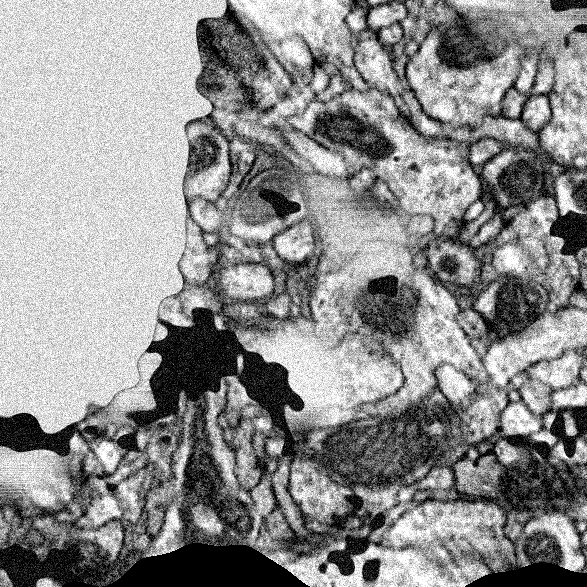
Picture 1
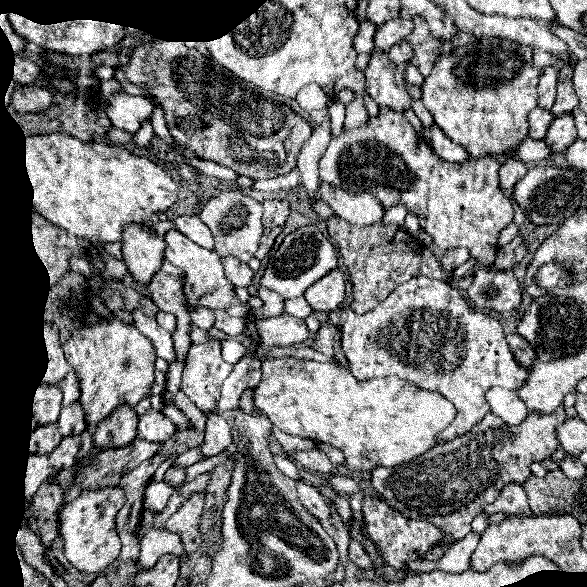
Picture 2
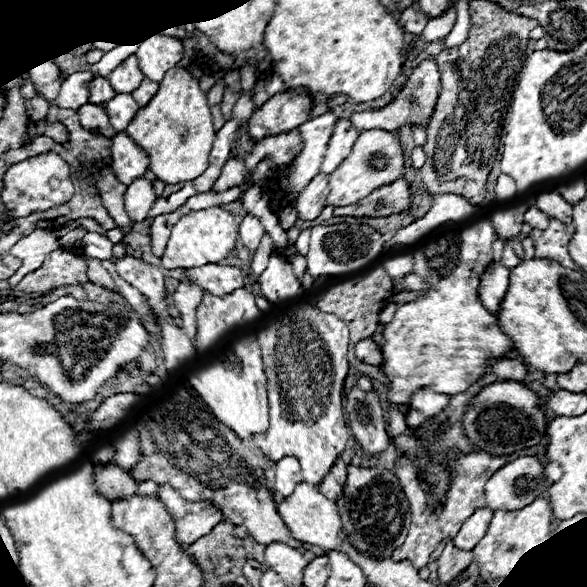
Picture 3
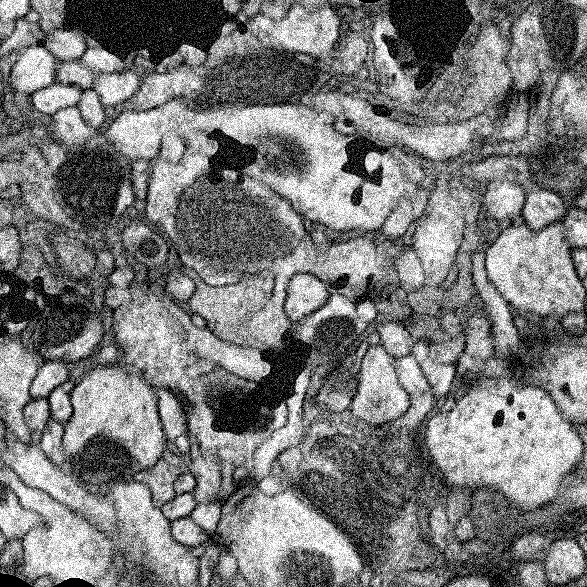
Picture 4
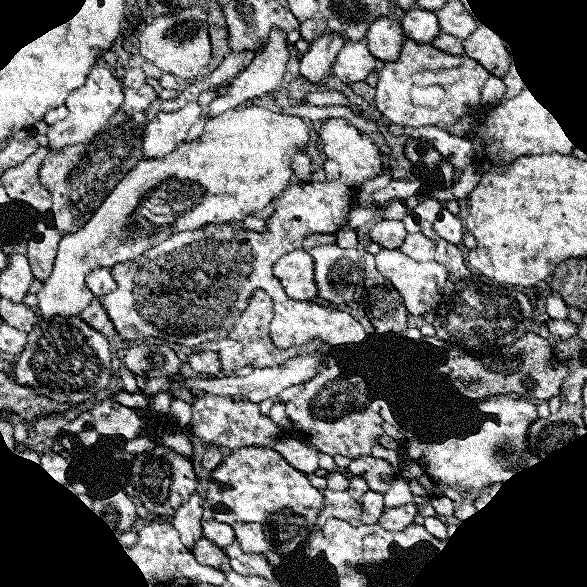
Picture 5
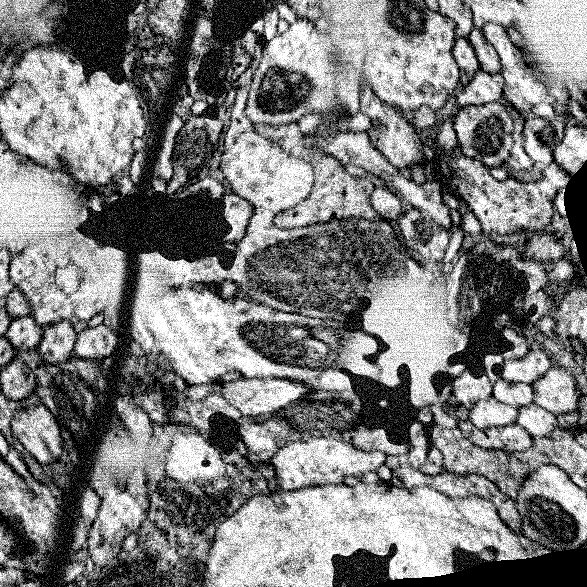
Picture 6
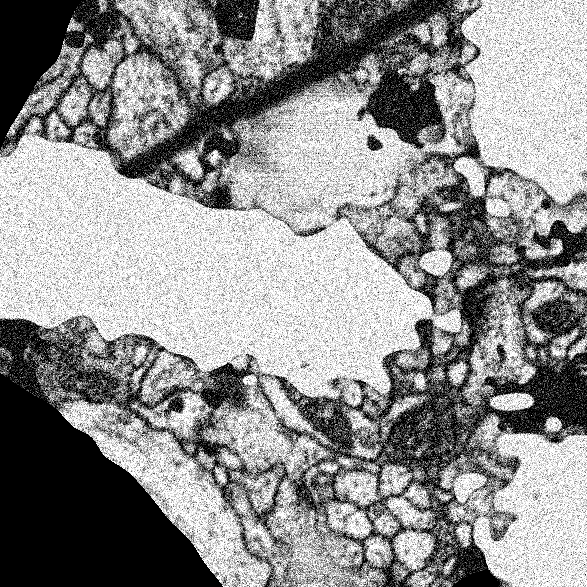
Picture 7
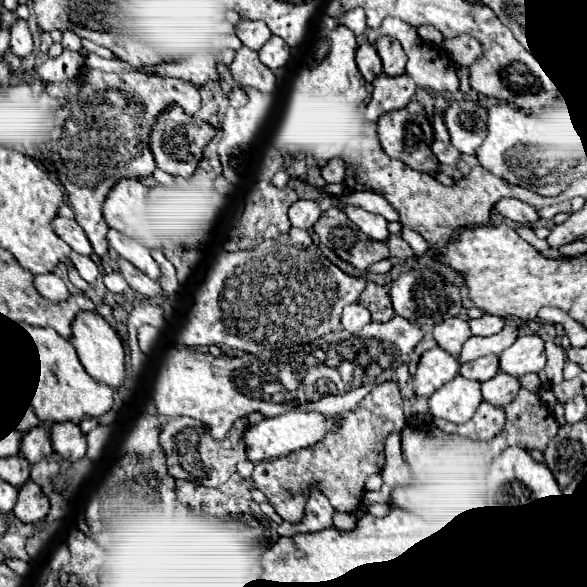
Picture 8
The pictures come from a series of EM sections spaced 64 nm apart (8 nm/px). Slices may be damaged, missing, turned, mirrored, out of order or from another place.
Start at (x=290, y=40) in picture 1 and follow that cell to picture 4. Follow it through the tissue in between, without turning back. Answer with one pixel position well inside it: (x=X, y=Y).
(x=271, y=485)

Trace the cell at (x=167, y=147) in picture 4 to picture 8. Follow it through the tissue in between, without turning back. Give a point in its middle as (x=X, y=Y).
(x=355, y=316)

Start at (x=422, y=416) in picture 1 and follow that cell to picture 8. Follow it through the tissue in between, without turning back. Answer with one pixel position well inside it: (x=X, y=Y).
(x=338, y=467)

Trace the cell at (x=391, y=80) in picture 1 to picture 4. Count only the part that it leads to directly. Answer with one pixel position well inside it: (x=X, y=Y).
(x=206, y=470)

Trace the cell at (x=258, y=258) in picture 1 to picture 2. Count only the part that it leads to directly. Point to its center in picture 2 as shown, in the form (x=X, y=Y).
(x=274, y=303)

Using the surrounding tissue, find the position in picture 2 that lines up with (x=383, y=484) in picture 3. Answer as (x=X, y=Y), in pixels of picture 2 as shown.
(x=544, y=309)

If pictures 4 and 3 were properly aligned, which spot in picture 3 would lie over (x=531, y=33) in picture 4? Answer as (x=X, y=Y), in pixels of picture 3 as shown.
(x=1, y=260)

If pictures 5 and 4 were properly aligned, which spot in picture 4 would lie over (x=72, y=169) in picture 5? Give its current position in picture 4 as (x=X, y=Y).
(x=240, y=59)

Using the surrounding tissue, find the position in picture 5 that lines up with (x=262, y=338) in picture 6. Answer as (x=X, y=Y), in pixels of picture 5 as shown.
(x=193, y=191)

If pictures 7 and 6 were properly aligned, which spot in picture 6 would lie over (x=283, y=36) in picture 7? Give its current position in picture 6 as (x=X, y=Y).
(x=113, y=125)

